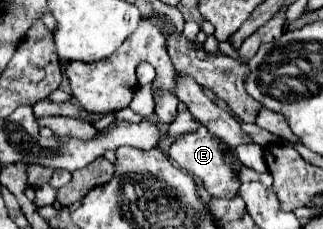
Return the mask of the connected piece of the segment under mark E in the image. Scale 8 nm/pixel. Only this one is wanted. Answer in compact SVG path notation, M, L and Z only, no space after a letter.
M200 126L196 132L182 134L172 142L170 158L182 170L186 170L188 174L196 176L212 196L216 196L216 198L234 198L238 194L240 180L238 180L238 172L236 172L234 164L230 160L226 160L226 152L228 150L230 150L230 146L226 142L222 142L220 138L210 134L204 126Z

